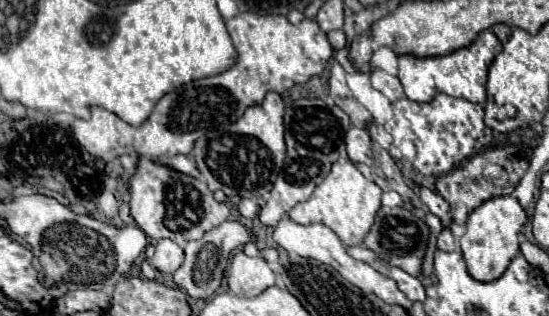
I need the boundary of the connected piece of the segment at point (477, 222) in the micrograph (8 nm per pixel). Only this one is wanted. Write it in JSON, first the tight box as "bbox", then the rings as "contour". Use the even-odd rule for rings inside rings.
{"bbox":[461,196,527,282],"contour":[[[495,196],[477,206],[467,218],[467,230],[461,236],[461,252],[467,262],[469,274],[479,282],[493,282],[507,270],[511,258],[519,254],[519,232],[527,214],[513,196]]]}

